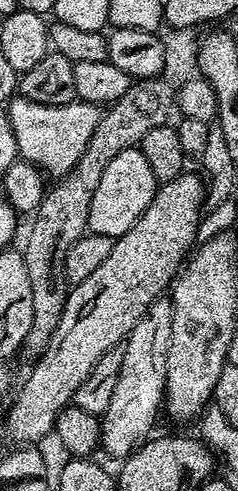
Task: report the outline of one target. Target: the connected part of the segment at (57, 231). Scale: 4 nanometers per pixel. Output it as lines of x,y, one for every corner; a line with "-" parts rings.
161,76
133,81
126,96
103,111
98,128
94,128
94,136
90,136
90,144
86,144
86,152
82,152
82,160
78,160
78,164
74,164
74,168
64,174
64,177
47,187
42,204
34,211
32,227
28,230
28,243
22,246
34,300
34,320
30,324
30,332
26,332
22,347
22,354
29,360
39,358
46,344
50,344
50,336
54,336
54,328
58,328
62,320
62,308
66,308
70,289
69,282
64,279
66,252
70,252
74,243
84,237
88,230
90,200
102,180
102,172
106,172
106,164
110,164
110,160
114,160
118,152
139,147
142,136
146,136
150,128
165,125
171,119
168,117
172,110
174,114
178,90
166,79
167,77

